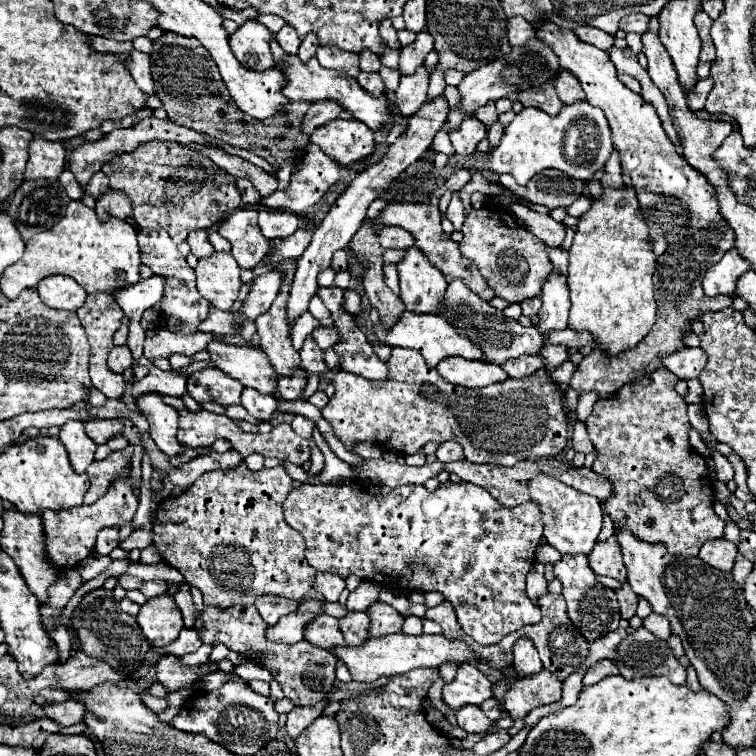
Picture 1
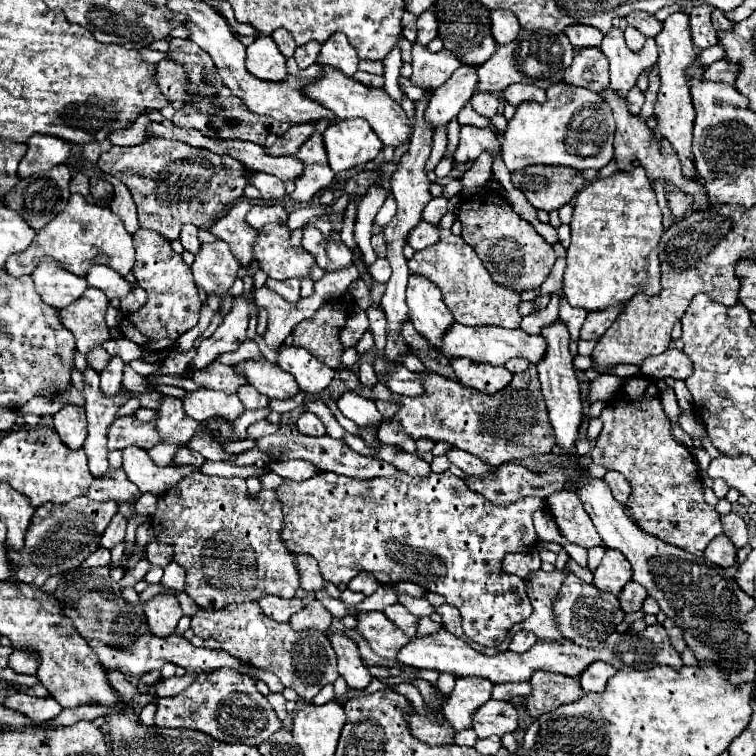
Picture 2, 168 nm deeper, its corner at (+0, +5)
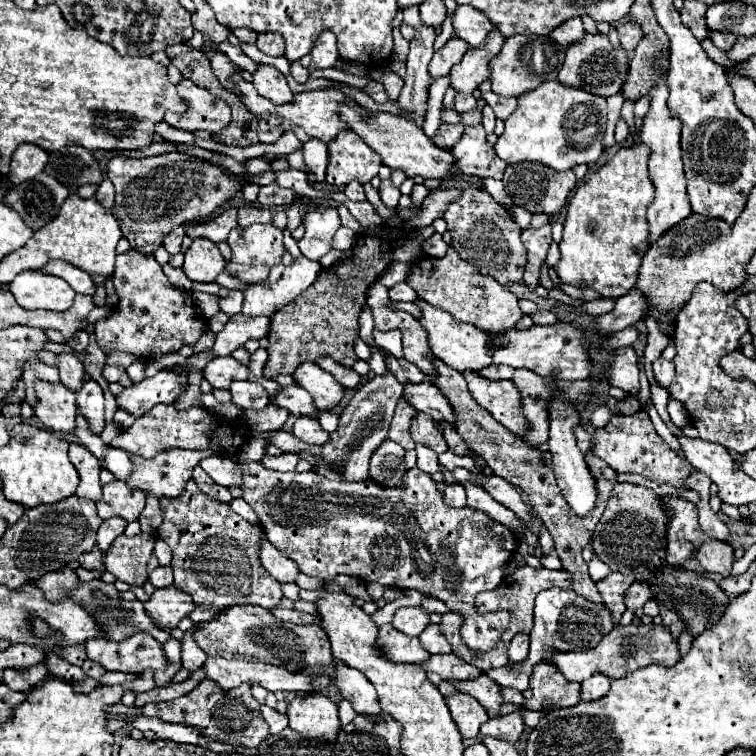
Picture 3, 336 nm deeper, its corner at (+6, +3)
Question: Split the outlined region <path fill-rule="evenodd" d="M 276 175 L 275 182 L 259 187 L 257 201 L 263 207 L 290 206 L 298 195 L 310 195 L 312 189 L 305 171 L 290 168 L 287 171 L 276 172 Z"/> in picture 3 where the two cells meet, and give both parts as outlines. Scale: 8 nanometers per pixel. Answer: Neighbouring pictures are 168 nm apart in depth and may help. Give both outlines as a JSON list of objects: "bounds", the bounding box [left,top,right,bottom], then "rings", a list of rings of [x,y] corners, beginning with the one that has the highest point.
[{"bounds":[276,168,310,195],"rings":[[[290,168],[287,171],[276,172],[276,184],[280,187],[292,189],[296,195],[310,195],[310,185],[308,184],[308,175],[305,171]]]},{"bounds":[257,182,298,207],"rings":[[[271,182],[268,185],[259,187],[257,201],[259,201],[263,207],[269,207],[271,205],[290,206],[297,197],[298,196],[296,195],[295,191],[292,191],[292,189],[280,187],[280,185],[276,184],[276,182]]]}]

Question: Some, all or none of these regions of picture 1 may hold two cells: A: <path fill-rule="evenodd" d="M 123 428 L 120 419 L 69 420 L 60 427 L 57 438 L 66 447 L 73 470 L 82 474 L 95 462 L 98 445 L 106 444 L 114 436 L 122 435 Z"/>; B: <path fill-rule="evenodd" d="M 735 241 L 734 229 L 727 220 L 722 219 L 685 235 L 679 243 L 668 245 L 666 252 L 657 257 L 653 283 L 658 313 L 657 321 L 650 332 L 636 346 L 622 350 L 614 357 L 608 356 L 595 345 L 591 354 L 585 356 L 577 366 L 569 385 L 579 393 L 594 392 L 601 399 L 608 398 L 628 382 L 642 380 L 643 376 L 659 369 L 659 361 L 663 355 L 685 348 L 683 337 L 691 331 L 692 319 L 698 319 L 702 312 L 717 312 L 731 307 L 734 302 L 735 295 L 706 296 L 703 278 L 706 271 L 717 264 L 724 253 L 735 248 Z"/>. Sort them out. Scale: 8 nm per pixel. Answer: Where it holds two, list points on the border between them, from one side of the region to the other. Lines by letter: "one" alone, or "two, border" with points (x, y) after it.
A: two, border (83, 421), (85, 433), (97, 445)
B: one

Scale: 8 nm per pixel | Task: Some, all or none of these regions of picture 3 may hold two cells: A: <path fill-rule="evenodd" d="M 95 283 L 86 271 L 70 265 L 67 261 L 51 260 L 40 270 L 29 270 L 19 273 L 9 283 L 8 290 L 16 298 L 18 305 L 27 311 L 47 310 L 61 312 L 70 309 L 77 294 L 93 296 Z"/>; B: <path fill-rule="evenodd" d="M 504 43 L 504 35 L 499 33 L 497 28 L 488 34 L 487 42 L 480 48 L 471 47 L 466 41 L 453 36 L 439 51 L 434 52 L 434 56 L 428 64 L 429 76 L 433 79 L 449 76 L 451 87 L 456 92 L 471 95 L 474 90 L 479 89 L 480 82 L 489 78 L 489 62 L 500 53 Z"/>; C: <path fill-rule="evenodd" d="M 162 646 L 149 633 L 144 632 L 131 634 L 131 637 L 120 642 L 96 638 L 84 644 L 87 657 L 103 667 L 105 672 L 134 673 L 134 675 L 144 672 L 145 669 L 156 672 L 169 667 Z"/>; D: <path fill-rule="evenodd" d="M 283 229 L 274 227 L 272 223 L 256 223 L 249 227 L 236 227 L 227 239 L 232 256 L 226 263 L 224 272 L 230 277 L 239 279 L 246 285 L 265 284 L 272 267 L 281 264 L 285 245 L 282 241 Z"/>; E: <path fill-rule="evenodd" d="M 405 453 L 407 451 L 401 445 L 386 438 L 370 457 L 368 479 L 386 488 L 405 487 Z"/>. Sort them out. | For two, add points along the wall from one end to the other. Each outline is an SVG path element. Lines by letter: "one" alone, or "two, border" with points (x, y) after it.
A: two, border (39, 270), (46, 274), (59, 276), (76, 294)
B: two, border (470, 46), (463, 54), (461, 61), (449, 71), (449, 75)
C: one
D: one
E: one

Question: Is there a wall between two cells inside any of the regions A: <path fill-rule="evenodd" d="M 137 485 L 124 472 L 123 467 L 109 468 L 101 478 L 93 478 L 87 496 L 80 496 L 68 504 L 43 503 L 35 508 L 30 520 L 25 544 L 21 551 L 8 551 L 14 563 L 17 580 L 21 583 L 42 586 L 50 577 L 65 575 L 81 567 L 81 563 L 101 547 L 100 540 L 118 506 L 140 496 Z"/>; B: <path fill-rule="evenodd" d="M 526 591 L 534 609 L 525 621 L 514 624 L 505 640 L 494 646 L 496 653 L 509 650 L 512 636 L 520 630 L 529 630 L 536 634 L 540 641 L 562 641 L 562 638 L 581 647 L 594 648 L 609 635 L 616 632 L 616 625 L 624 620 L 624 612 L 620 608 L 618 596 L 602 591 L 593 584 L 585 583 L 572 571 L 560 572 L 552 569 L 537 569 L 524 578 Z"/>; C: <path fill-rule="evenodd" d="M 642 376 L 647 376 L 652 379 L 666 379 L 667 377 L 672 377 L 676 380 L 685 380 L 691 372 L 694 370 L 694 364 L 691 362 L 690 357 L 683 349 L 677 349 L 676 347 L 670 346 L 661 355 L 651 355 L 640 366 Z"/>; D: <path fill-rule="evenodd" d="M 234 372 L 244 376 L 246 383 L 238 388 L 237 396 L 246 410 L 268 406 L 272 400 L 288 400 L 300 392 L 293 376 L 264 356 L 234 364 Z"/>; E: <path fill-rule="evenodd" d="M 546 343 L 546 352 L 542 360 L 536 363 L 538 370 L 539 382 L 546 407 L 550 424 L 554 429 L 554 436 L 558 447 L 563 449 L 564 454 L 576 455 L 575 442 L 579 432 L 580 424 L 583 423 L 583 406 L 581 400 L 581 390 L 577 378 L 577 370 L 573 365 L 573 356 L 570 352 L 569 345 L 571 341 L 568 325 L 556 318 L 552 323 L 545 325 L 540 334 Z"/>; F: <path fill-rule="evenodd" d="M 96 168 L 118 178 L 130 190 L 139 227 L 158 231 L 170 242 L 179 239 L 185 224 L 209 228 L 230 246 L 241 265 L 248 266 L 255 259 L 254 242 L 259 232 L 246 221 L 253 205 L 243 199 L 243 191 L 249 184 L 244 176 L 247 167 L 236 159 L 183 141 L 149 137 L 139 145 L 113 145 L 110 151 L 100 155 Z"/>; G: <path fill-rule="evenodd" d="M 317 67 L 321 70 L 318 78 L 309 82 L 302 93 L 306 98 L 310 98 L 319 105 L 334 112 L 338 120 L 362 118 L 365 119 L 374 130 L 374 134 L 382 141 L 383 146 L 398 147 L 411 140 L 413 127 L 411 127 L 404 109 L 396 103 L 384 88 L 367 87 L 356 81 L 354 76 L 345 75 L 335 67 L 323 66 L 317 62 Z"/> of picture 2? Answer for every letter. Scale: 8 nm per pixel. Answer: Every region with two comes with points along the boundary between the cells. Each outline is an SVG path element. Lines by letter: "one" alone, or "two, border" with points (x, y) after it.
A: two, border (86, 496), (98, 501), (112, 499), (119, 503)
B: two, border (565, 572), (553, 599), (554, 619), (563, 637)
C: one
D: two, border (246, 382), (252, 384), (270, 399)
E: one
F: two, border (242, 199), (233, 203), (208, 227)
G: one

